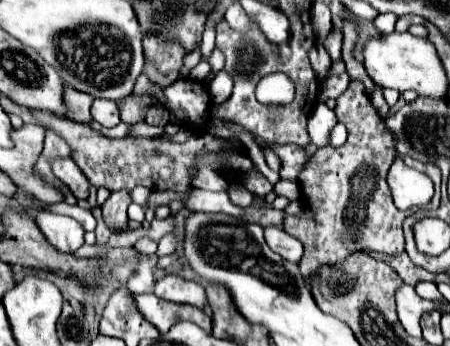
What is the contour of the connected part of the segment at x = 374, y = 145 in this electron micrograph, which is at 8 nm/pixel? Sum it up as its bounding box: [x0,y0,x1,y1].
[284,81,414,281]

